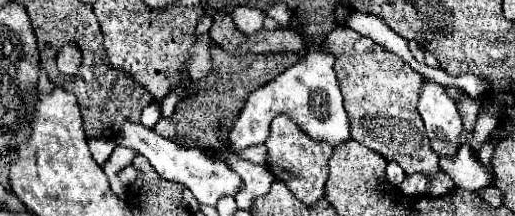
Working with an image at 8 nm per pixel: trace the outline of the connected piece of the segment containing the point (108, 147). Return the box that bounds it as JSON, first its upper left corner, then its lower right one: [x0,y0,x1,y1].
[89,140,115,166]

